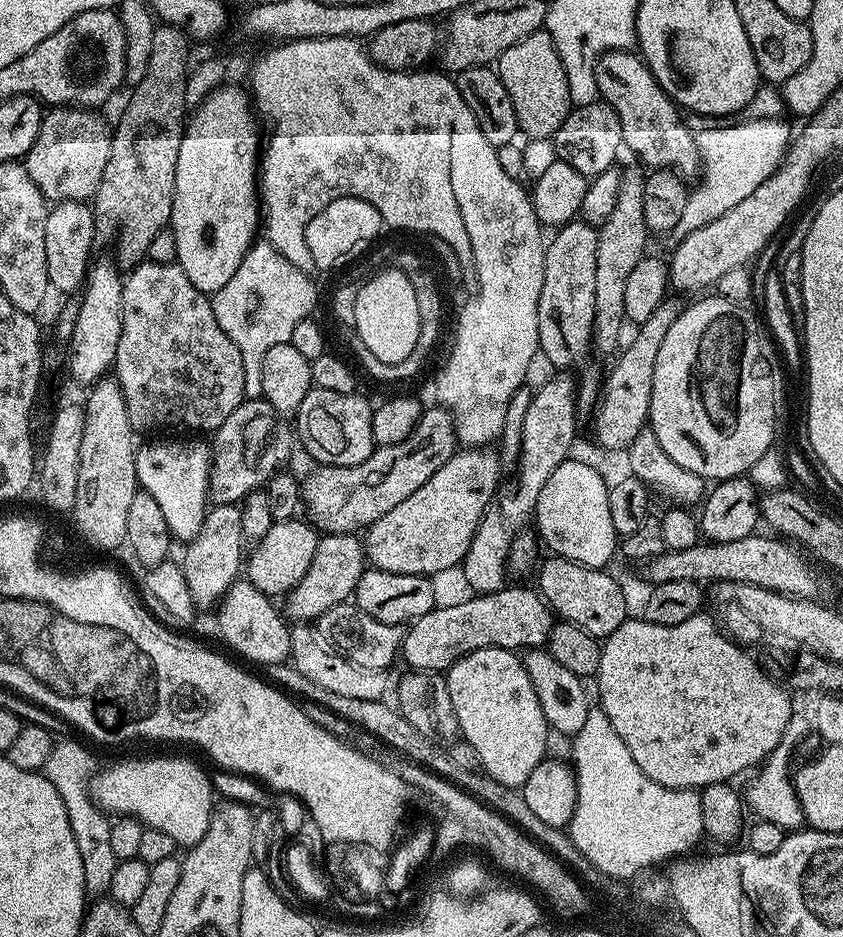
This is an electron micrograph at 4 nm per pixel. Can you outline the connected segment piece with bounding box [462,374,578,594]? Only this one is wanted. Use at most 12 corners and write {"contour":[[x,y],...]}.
{"contour":[[576,384],[532,393],[516,485],[484,512],[464,555],[476,594],[505,587],[512,539],[569,459]]}

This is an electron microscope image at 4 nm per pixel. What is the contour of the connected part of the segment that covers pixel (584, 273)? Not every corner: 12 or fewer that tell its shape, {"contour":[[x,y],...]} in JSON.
{"contour":[[577,218],[544,250],[540,352],[593,351],[597,229]]}

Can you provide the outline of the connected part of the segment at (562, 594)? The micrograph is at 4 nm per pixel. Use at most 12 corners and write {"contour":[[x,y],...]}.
{"contour":[[557,555],[538,591],[563,623],[603,638],[629,619],[608,570]]}

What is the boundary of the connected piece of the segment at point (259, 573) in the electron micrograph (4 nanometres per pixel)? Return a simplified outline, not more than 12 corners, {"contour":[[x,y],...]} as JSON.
{"contour":[[307,519],[273,522],[247,553],[246,578],[283,597],[319,541]]}

